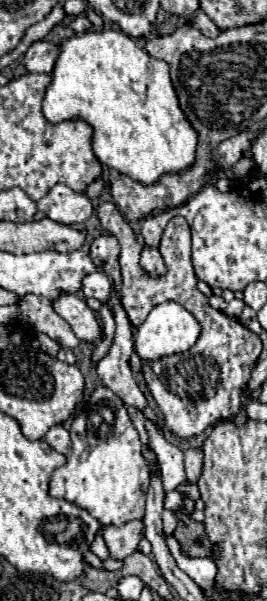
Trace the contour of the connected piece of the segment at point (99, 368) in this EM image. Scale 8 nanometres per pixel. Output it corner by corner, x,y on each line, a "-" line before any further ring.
122,305
114,307
114,319
116,319
116,333
114,333
114,341
108,349
108,353
96,361
96,373
100,377
100,381
112,389
126,405
134,405
138,407
146,417
150,417
152,421
156,421
156,413
150,409
144,393
140,391
140,387
136,385
128,359
134,351
134,343
132,343
132,331
130,331
130,321
122,309

